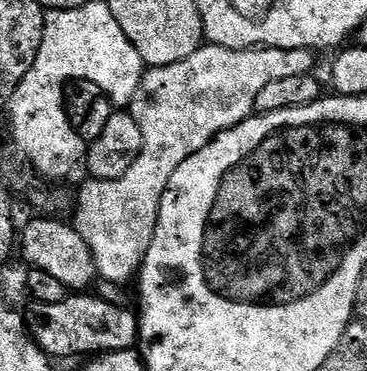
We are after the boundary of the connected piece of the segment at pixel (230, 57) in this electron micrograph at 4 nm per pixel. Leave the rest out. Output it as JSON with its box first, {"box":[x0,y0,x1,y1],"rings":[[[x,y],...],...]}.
{"box":[72,43,316,285],"rings":[[[206,43],[192,55],[188,55],[188,59],[180,59],[180,63],[172,63],[168,67],[156,67],[155,69],[147,68],[143,72],[140,87],[128,106],[128,112],[132,115],[132,119],[136,119],[136,123],[140,123],[140,131],[144,135],[144,147],[140,151],[136,163],[132,163],[132,167],[128,167],[128,171],[124,171],[124,175],[120,175],[120,179],[112,179],[111,181],[95,181],[90,179],[87,180],[87,185],[79,193],[76,193],[76,208],[72,213],[72,224],[84,239],[84,243],[88,243],[88,247],[92,251],[94,262],[98,268],[98,277],[101,280],[111,281],[117,285],[126,285],[137,278],[146,258],[148,247],[152,247],[152,235],[156,235],[156,219],[160,211],[160,199],[164,195],[164,191],[168,187],[168,179],[172,179],[176,167],[180,167],[180,163],[184,163],[184,159],[196,155],[196,151],[203,149],[212,138],[223,133],[224,130],[236,127],[241,121],[247,121],[254,113],[256,95],[260,95],[260,90],[267,83],[276,83],[276,79],[288,79],[288,75],[314,73],[316,69],[314,67],[314,57],[315,54],[309,49],[263,49],[261,47],[256,49],[229,49],[228,47]]]}

